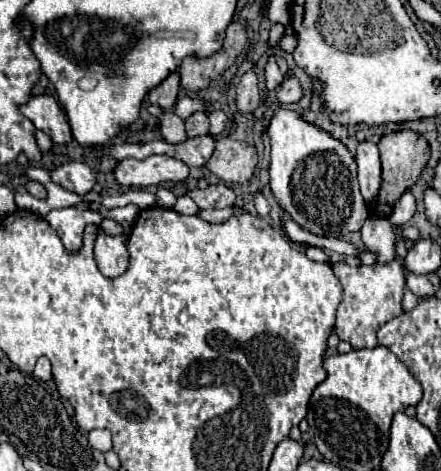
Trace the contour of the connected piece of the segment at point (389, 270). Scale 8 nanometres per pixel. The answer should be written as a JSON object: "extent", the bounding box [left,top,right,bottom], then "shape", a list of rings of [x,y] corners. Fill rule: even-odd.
{"extent":[332,260,406,348],"shape":[[[398,260],[372,266],[338,262],[332,264],[332,270],[344,288],[344,298],[336,314],[336,328],[334,328],[336,334],[340,336],[340,340],[350,342],[352,348],[374,348],[378,344],[376,342],[378,328],[402,314],[402,296],[406,290],[402,264]]]}

